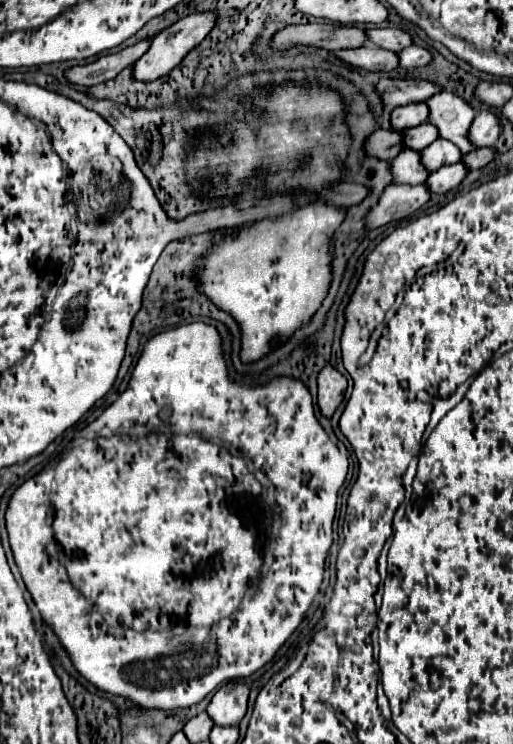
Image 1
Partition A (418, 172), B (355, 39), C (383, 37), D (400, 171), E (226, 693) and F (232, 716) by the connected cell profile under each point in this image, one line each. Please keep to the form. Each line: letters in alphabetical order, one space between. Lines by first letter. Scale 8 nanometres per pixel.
A D
B
C
E F

